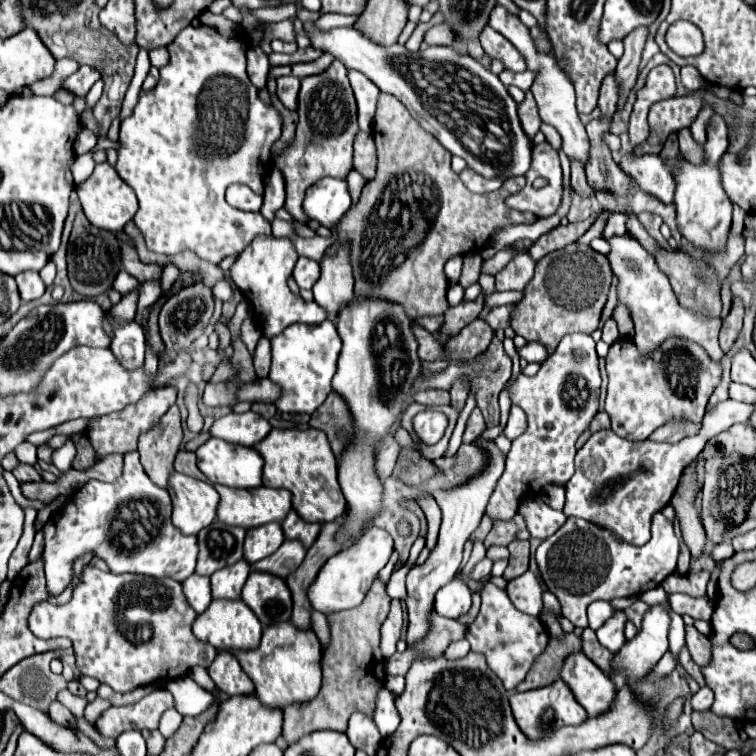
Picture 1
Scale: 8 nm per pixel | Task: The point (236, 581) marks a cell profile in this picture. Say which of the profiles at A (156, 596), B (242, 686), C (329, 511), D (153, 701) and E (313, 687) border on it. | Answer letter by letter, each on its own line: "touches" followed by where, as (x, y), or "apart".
A: apart
B: apart
C: apart
D: apart
E: apart

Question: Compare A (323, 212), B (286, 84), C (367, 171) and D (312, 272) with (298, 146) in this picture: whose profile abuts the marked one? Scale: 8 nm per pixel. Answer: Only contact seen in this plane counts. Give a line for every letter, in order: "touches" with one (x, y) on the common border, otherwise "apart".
A: touches (309, 187)
B: touches (297, 94)
C: touches (352, 149)
D: apart

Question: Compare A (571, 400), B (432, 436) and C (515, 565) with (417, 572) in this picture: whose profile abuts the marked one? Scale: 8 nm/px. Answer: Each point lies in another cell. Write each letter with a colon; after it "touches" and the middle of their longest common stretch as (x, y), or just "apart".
A: touches (495, 485)
B: apart
C: apart

